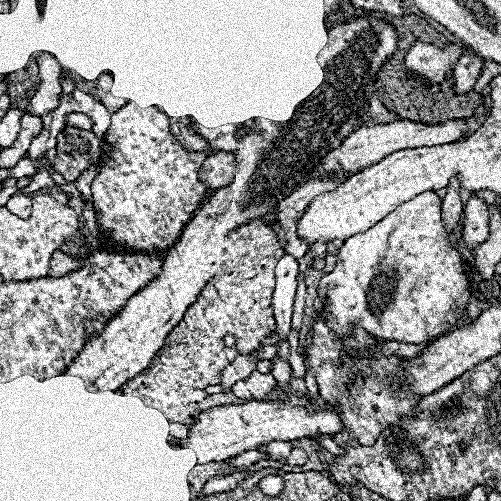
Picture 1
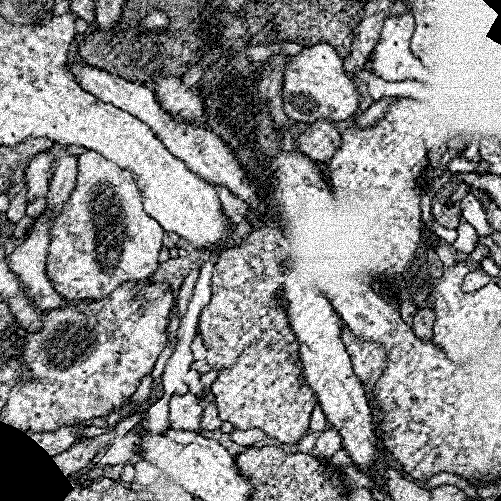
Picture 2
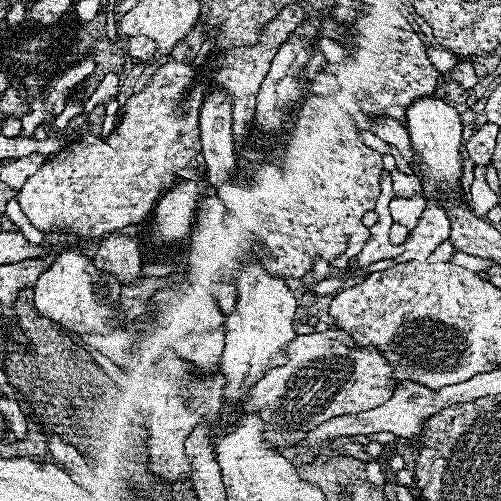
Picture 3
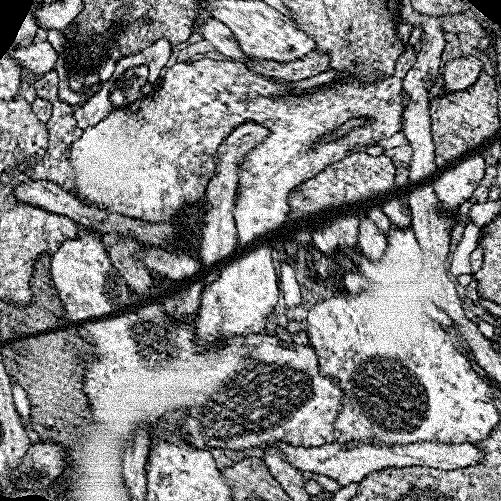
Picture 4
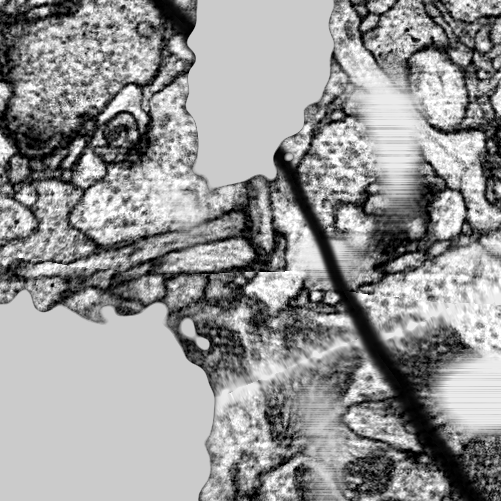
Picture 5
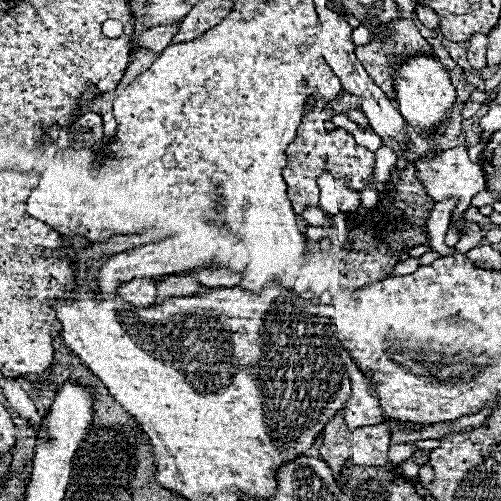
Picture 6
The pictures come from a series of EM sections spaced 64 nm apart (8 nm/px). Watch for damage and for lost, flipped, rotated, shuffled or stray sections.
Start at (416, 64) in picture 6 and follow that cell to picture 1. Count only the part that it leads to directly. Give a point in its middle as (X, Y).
(223, 430)

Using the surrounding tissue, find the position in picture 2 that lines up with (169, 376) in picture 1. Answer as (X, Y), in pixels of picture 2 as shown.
(274, 386)

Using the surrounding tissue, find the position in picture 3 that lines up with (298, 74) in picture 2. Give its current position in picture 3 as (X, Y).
(79, 304)

